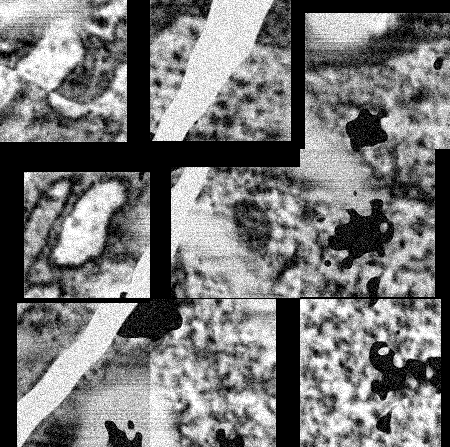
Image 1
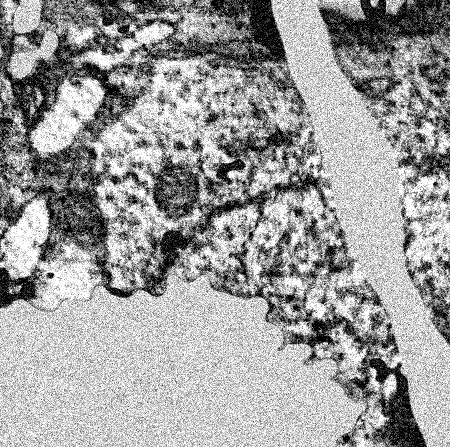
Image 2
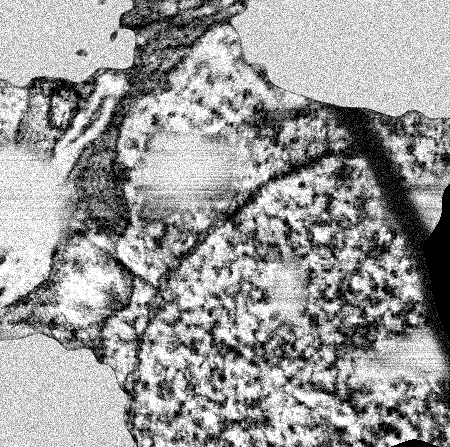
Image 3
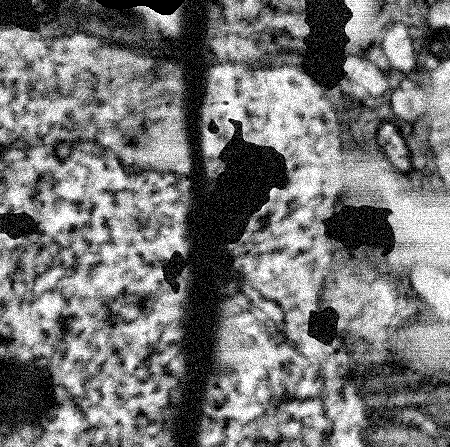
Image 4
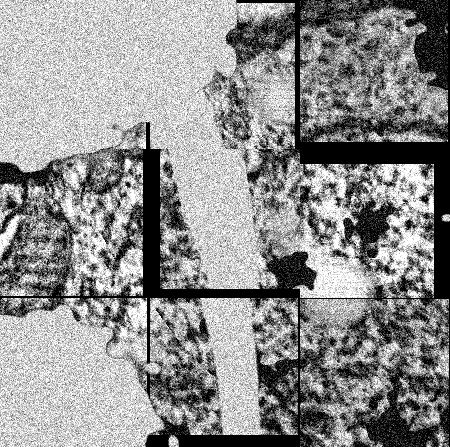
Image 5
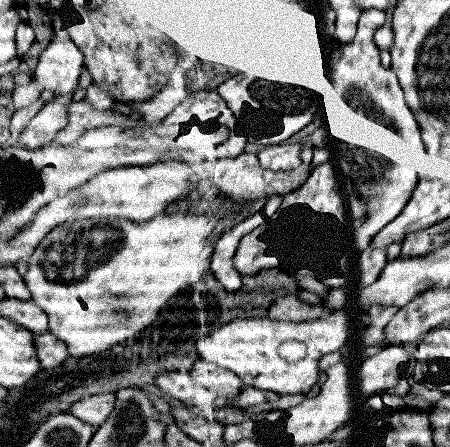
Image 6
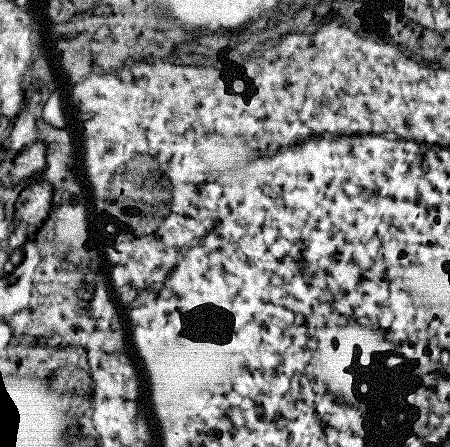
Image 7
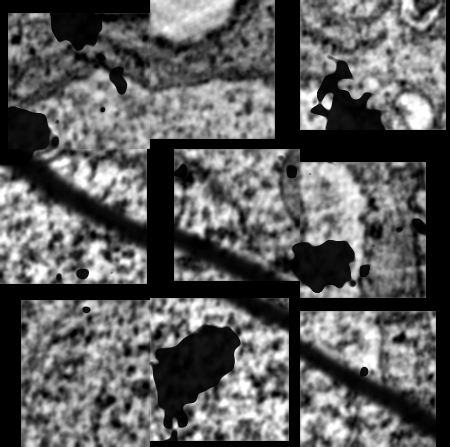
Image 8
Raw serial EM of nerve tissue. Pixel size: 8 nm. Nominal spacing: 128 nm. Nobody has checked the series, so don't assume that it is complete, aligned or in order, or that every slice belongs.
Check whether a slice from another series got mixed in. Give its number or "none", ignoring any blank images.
6

